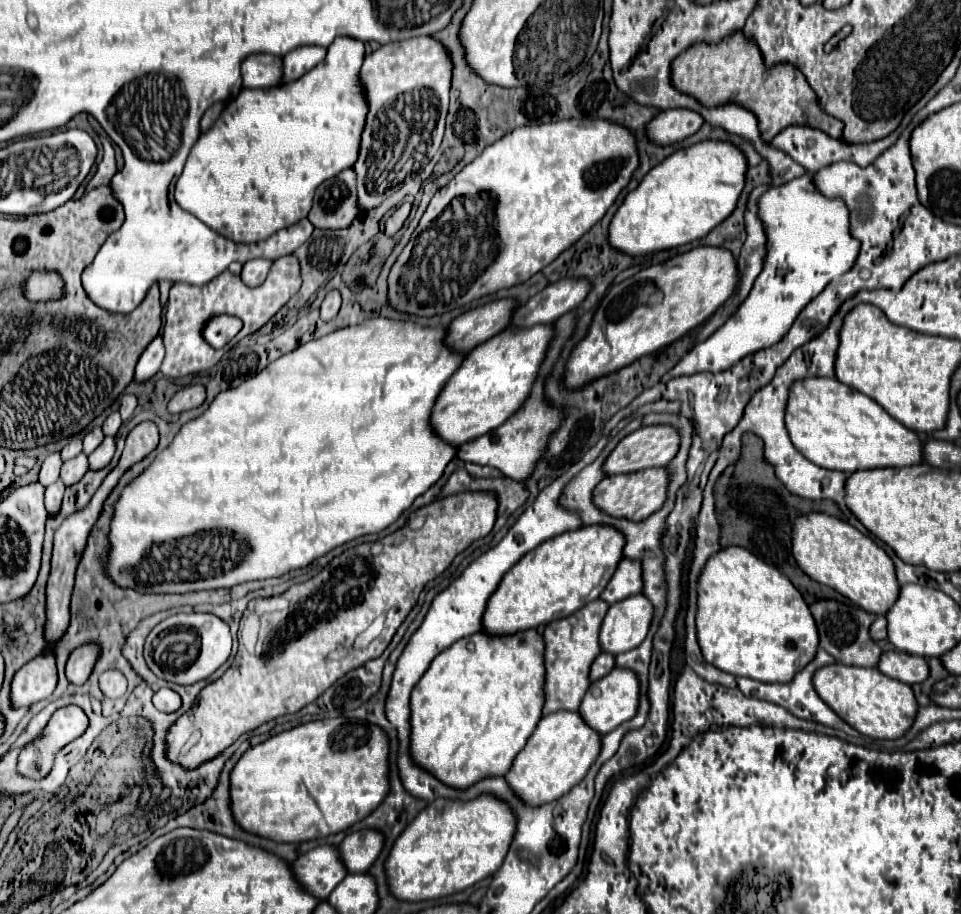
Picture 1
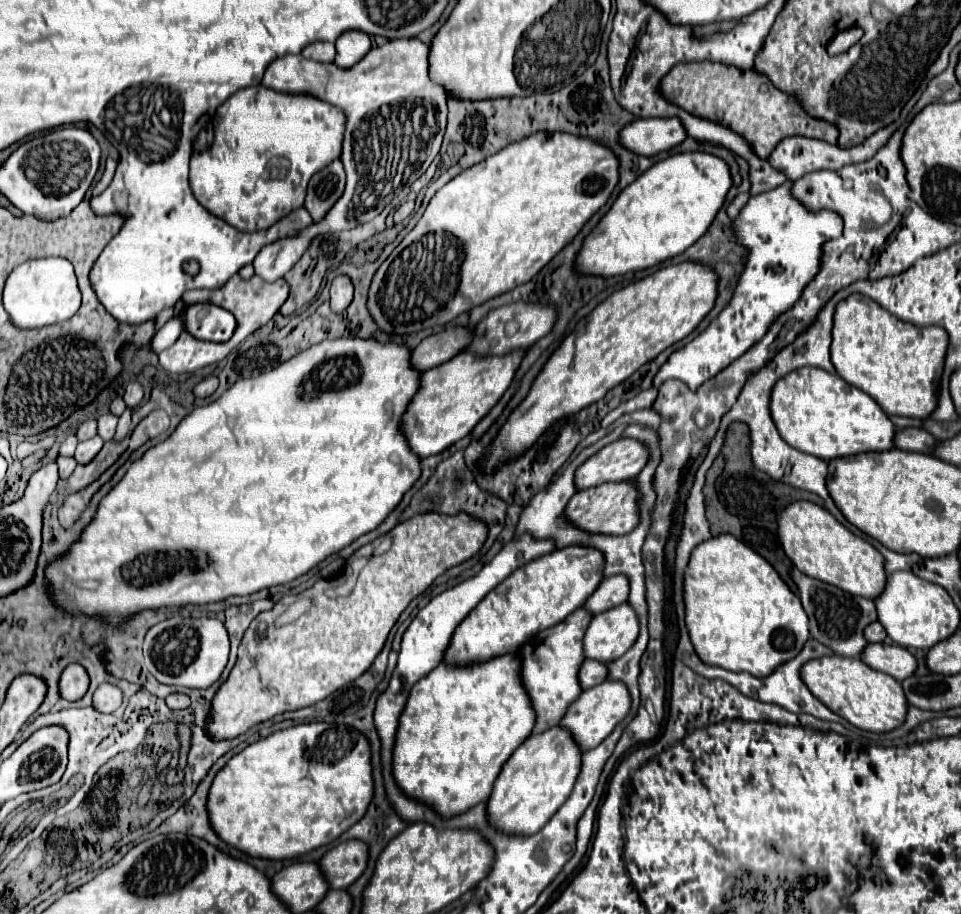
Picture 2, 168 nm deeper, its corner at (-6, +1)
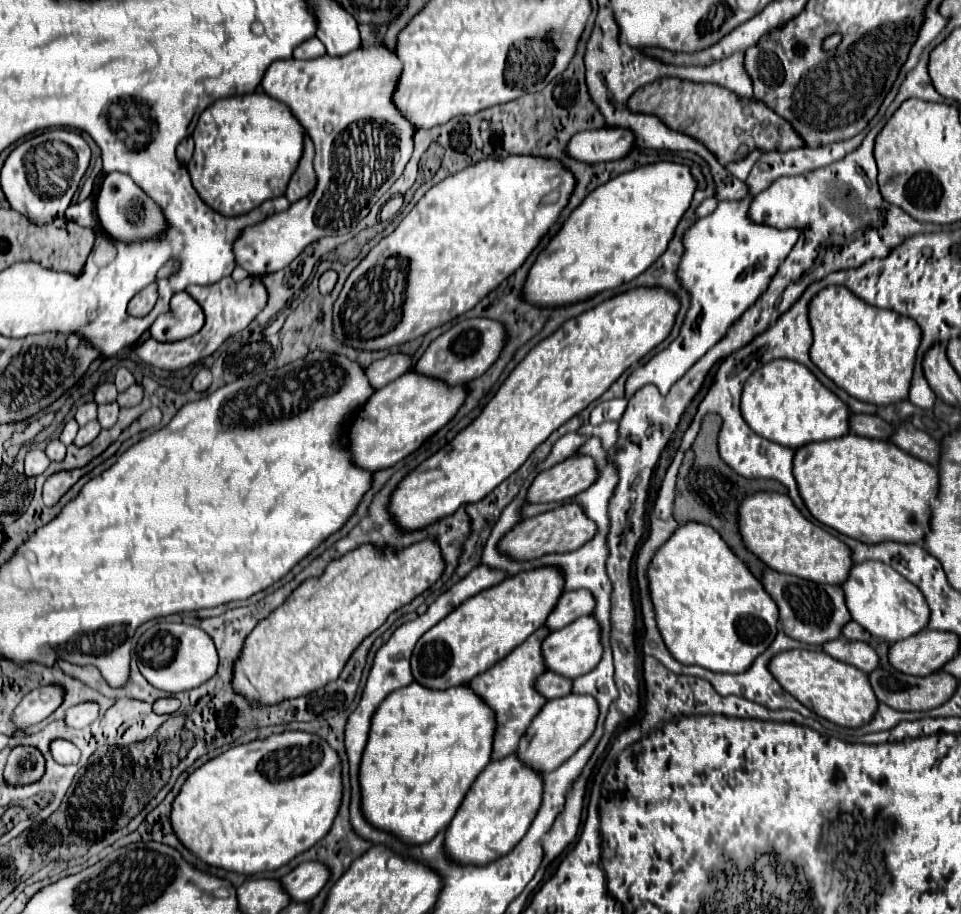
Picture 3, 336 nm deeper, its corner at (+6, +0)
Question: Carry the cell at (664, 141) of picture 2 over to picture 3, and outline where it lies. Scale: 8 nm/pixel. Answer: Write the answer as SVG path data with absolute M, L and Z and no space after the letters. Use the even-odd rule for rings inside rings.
M601 128L601 130L587 130L575 134L565 154L585 164L599 164L609 160L619 160L633 150L633 134L621 128Z

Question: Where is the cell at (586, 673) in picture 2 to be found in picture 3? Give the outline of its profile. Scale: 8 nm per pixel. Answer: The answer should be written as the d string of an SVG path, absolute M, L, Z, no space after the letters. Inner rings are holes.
M543 672L537 678L535 688L547 700L553 700L553 698L561 698L561 696L567 696L569 694L571 680L561 680L561 676L553 676L553 672Z

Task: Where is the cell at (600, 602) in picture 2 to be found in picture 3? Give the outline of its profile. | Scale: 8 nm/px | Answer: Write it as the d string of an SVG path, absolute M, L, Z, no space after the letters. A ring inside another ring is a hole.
M577 590L577 592L563 592L561 600L557 600L553 612L549 614L545 626L547 630L557 630L563 628L567 624L571 624L573 620L589 614L593 610L593 596L589 596L589 592L585 590Z

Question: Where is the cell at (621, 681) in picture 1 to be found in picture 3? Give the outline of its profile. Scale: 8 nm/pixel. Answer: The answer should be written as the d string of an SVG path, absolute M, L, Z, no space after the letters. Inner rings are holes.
M567 694L563 698L547 700L547 704L541 708L539 716L529 724L525 734L521 736L521 742L517 746L517 756L523 764L527 764L535 772L551 772L557 768L557 764L563 764L585 740L593 734L595 722L597 722L597 702L591 696L573 696Z

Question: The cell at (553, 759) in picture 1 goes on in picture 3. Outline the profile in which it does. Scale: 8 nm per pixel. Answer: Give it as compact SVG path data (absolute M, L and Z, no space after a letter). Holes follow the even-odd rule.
M515 754L491 762L471 784L457 814L445 830L443 850L449 860L459 864L485 866L499 856L509 854L529 830L537 808L541 806L541 774L527 768Z

